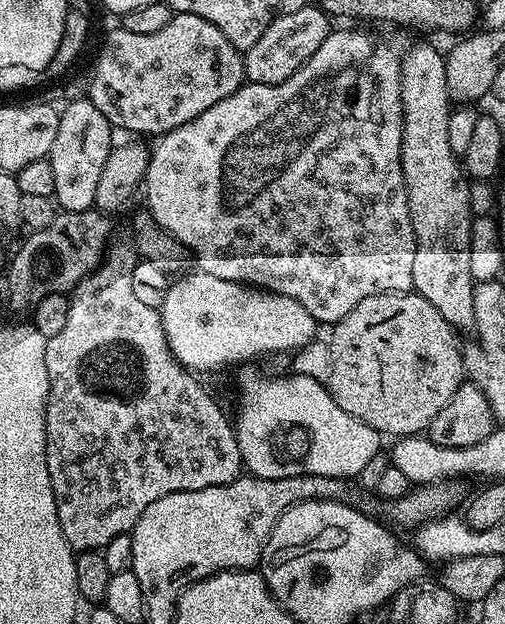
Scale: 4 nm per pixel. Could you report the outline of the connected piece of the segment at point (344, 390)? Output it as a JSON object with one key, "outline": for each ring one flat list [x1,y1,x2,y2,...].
{"outline":[[414,291,380,292,371,298,363,298,363,302,359,302,359,306,355,306,355,310,351,310,351,314,347,314,340,322,332,325,330,332,333,333,327,336,330,364,327,381,329,393,335,398,335,402,339,402,339,406,343,410,347,410,347,414,359,418,359,422,371,426,376,432,380,432,386,437,400,438,424,433,429,427,431,418,435,418,435,414,439,414,439,410,443,410,443,406,447,406,447,402,451,402,451,394,455,394,455,390,459,390,459,386,466,379,463,348,460,343,457,345,458,333,443,318,443,314,439,314,439,310,435,310,435,306,431,306,431,302,427,302,427,298,418,296]]}

